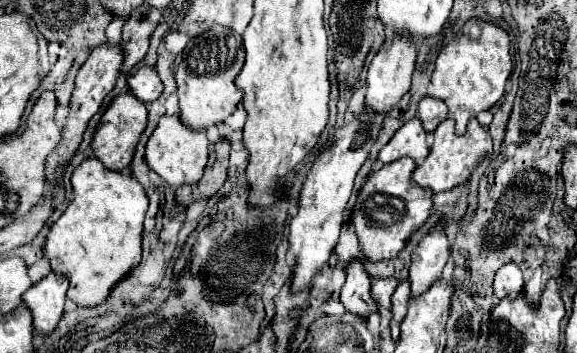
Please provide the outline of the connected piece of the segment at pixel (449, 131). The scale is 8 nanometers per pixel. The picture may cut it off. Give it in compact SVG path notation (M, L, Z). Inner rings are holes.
M446 119L434 133L432 133L432 145L430 145L430 155L426 157L426 161L414 169L412 179L424 187L424 189L432 189L432 193L440 193L440 191L450 191L462 183L468 181L470 173L474 171L474 167L486 159L492 153L492 139L488 135L488 131L476 121L470 119L466 133L462 137L454 135L454 121Z

